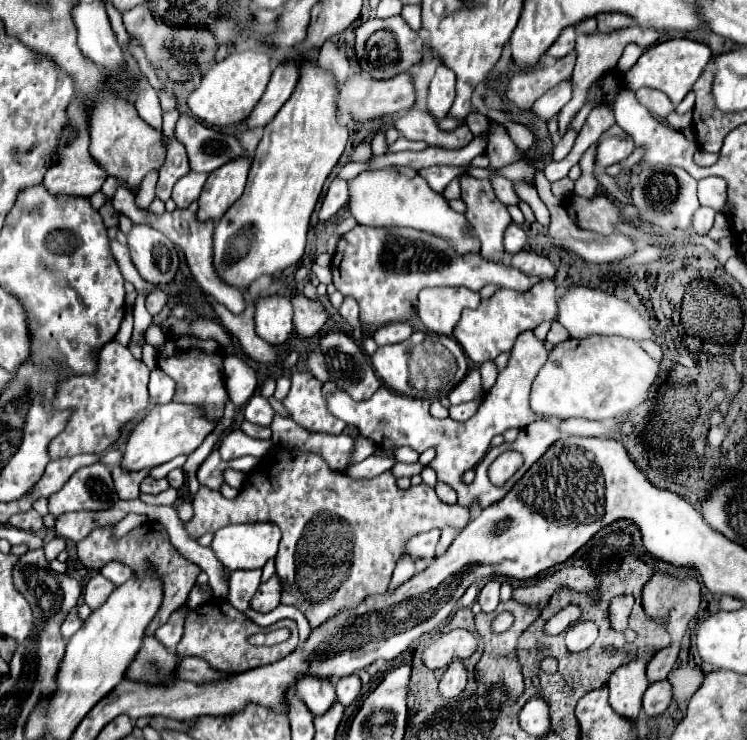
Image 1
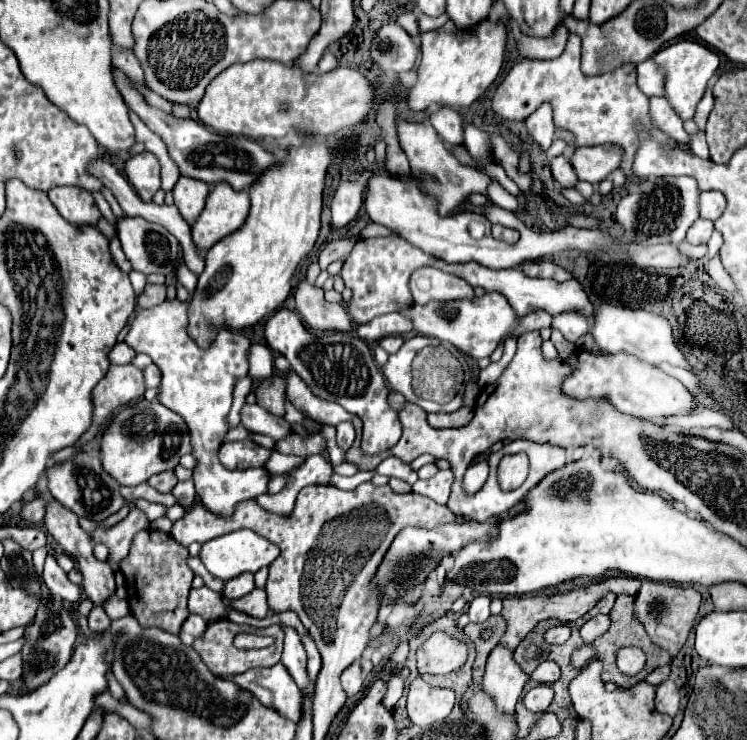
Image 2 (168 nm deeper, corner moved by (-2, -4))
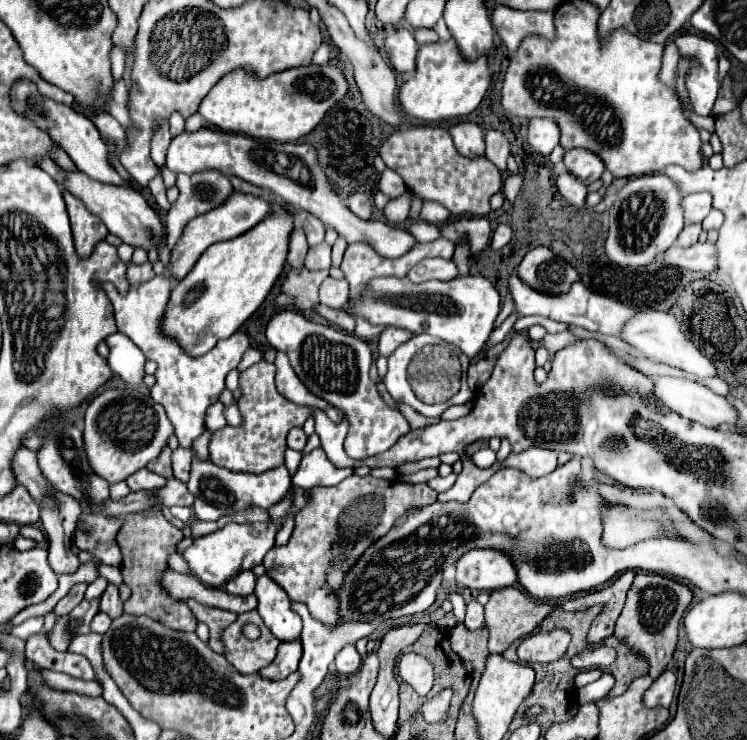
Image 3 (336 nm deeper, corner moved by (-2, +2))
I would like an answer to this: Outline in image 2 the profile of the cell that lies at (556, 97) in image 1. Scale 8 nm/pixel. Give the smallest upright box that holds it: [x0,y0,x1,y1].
[525,105,555,151]

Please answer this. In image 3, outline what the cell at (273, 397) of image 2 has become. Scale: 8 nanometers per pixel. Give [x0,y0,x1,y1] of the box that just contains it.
[209,361,311,473]

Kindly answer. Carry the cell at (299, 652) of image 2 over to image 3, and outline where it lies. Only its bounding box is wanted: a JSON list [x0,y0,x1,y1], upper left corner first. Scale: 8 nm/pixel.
[255,575,301,641]

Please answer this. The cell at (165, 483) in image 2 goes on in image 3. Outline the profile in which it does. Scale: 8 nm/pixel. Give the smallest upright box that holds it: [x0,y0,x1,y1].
[147,447,173,479]

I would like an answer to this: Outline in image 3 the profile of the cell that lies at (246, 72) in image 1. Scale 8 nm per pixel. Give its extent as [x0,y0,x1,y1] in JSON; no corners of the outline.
[199,65,347,143]

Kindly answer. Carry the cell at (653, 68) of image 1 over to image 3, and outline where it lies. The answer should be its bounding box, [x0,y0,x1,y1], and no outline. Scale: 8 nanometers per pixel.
[673,35,719,117]

